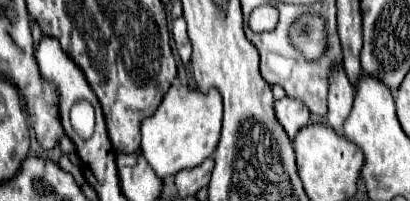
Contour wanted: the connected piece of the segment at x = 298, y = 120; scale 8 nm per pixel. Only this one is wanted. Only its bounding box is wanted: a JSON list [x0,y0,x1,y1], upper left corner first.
[275,98,309,140]

